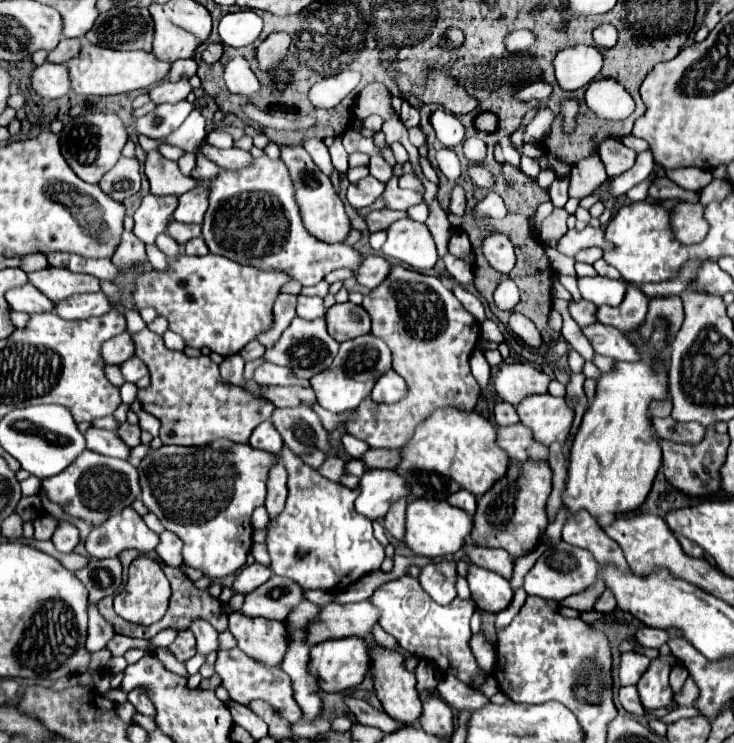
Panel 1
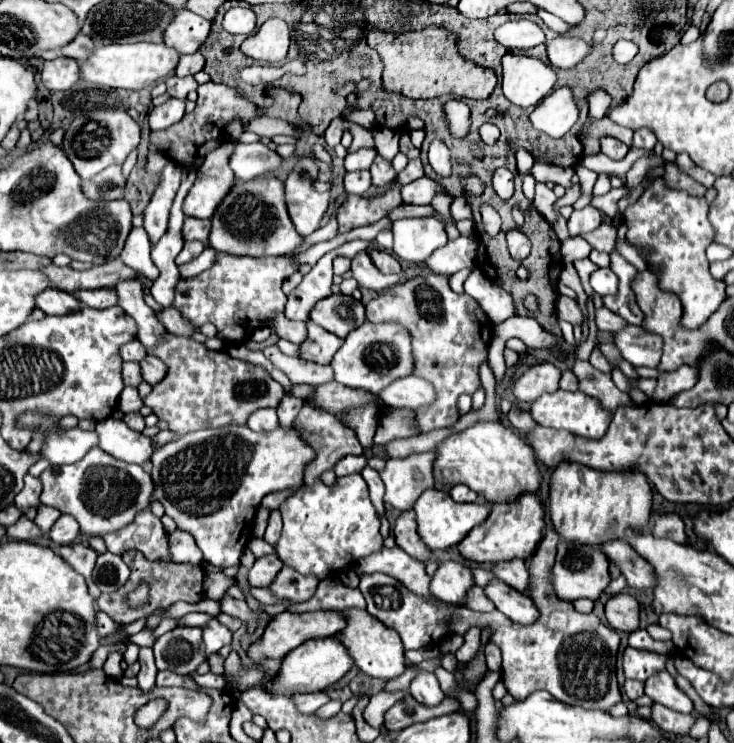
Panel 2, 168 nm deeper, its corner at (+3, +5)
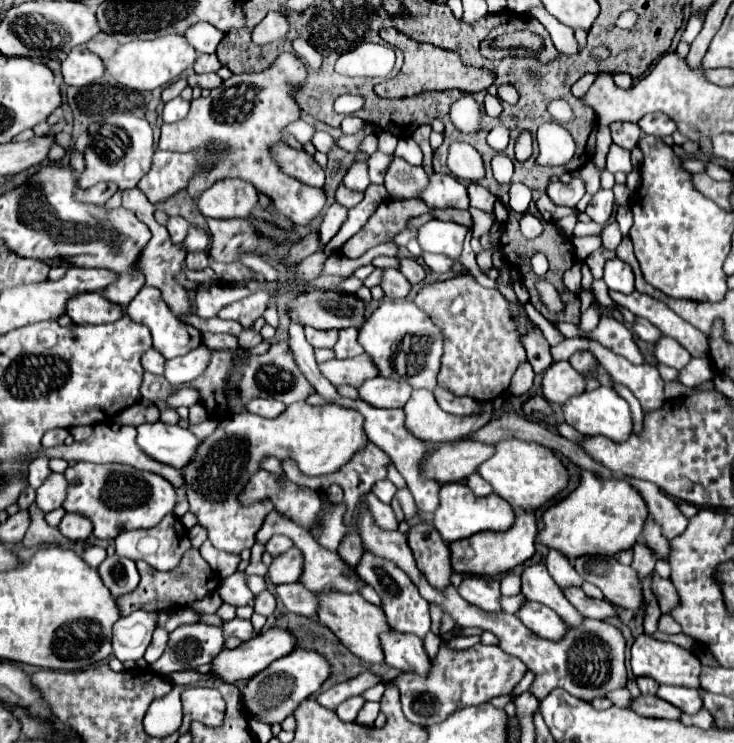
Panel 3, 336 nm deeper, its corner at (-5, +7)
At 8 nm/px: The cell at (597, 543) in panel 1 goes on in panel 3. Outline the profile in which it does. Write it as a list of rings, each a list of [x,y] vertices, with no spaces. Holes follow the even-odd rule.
[[[656,572],[652,574],[652,584],[650,584],[650,588],[652,588],[652,592],[656,594],[656,600],[658,600],[658,604],[660,604],[660,610],[664,612],[664,614],[668,614],[678,602],[678,596],[676,596],[676,588],[674,588],[674,584],[668,580],[668,578],[660,578]]]

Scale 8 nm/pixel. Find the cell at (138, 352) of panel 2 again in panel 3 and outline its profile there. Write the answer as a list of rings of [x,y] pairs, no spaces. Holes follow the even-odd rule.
[[[150,348],[148,352],[144,352],[142,356],[142,366],[144,370],[152,372],[152,374],[162,374],[164,370],[164,356],[160,356],[160,352],[156,352],[156,348]]]

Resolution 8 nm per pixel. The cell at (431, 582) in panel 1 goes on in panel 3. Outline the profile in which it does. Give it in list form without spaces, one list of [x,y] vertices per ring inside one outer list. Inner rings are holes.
[[[464,576],[458,586],[458,594],[470,604],[484,608],[486,612],[498,612],[500,604],[500,578],[498,576]]]

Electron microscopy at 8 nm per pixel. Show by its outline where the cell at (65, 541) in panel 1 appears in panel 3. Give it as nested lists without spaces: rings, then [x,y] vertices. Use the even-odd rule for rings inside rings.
[[[66,514],[58,524],[58,530],[72,542],[86,540],[92,534],[92,522],[80,514]]]

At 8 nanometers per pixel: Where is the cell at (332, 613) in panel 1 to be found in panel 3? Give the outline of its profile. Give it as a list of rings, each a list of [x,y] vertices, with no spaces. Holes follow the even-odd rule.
[[[268,628],[266,632],[258,634],[256,638],[248,640],[248,642],[242,642],[238,648],[234,650],[222,650],[216,660],[212,660],[212,672],[218,674],[224,682],[228,684],[234,684],[234,682],[240,682],[240,680],[250,680],[252,676],[256,676],[258,672],[262,672],[264,668],[268,668],[274,660],[286,656],[288,652],[294,650],[298,642],[298,636],[292,632],[292,630],[286,630],[286,628]]]

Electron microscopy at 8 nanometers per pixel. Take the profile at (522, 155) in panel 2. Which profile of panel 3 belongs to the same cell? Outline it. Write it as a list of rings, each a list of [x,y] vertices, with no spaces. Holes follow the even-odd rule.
[[[576,170],[576,172],[572,174],[572,182],[567,184],[561,181],[549,183],[546,188],[546,194],[548,194],[554,204],[574,208],[576,202],[578,202],[578,196],[582,198],[582,196],[586,194],[586,186],[584,186],[582,176],[580,176],[580,178],[574,178],[574,176],[580,176],[580,172]]]

